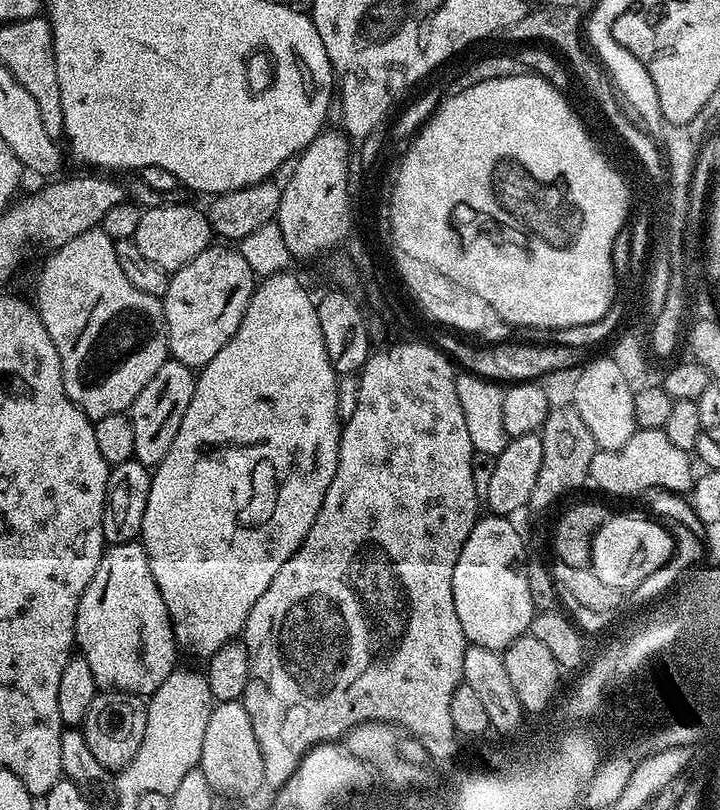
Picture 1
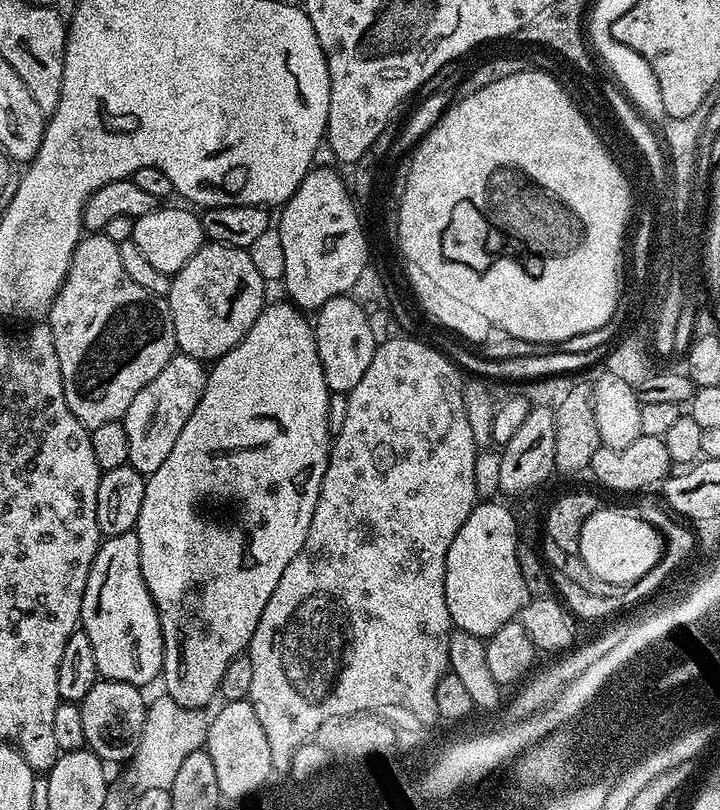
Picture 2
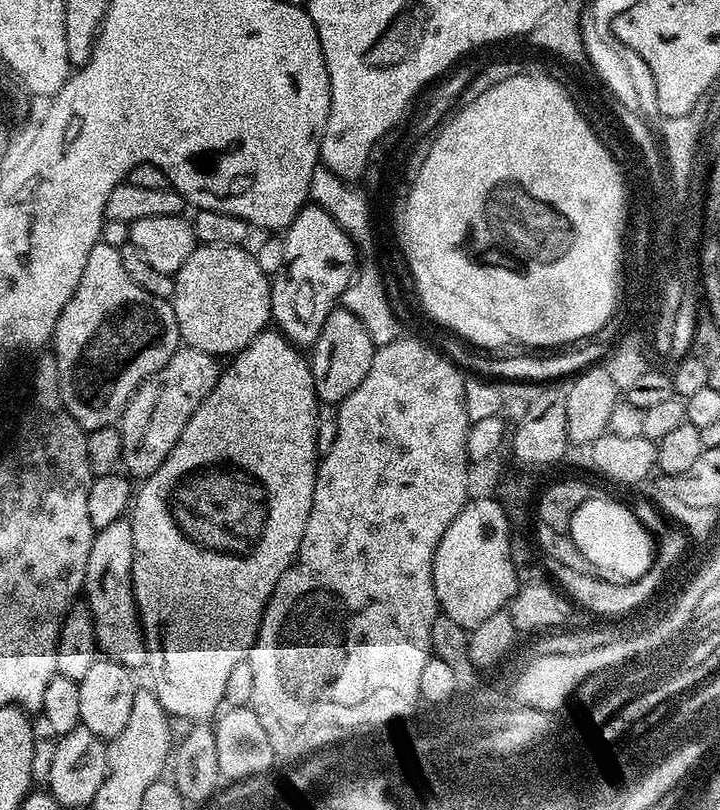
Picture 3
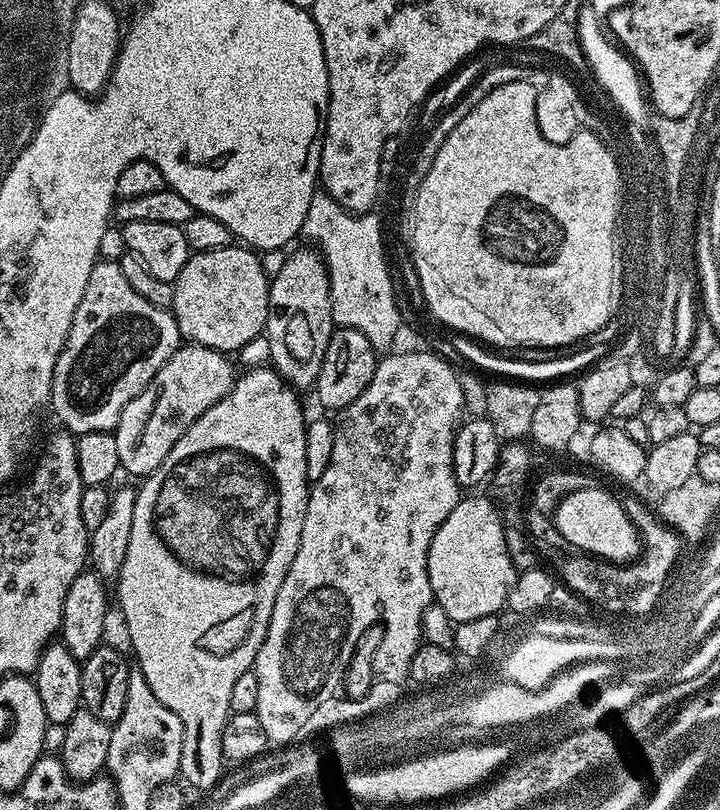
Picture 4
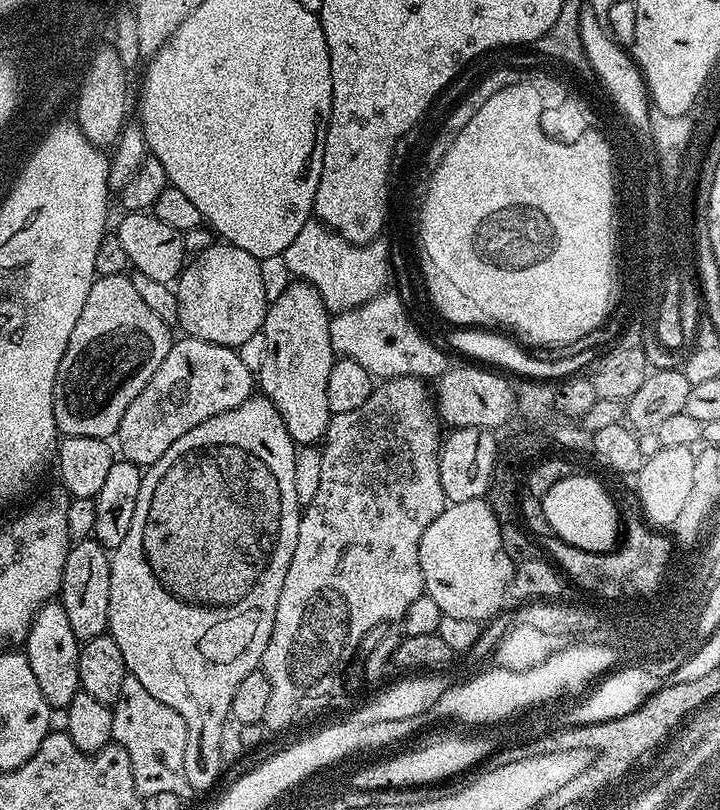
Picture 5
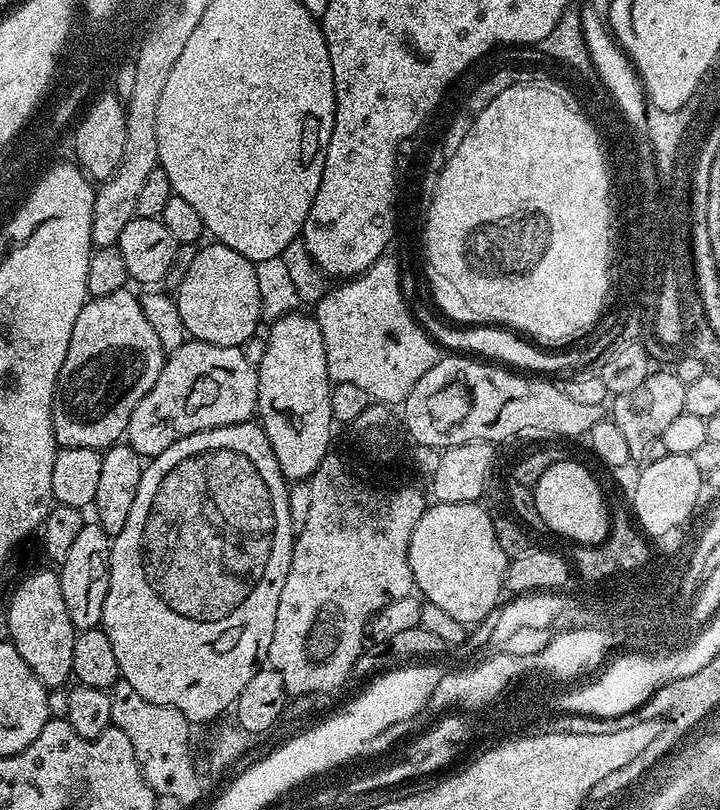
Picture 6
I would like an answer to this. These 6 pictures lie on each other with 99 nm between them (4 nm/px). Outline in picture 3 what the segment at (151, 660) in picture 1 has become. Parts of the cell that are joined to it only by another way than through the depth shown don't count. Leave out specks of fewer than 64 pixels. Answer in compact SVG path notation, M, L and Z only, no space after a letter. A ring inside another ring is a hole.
M131 519L110 522L110 526L99 529L90 546L90 558L86 558L86 578L82 589L83 599L94 618L97 649L107 659L133 670L143 669L148 663L148 647L144 641L144 627L140 625L140 612L132 593L132 567L134 566L134 530Z

